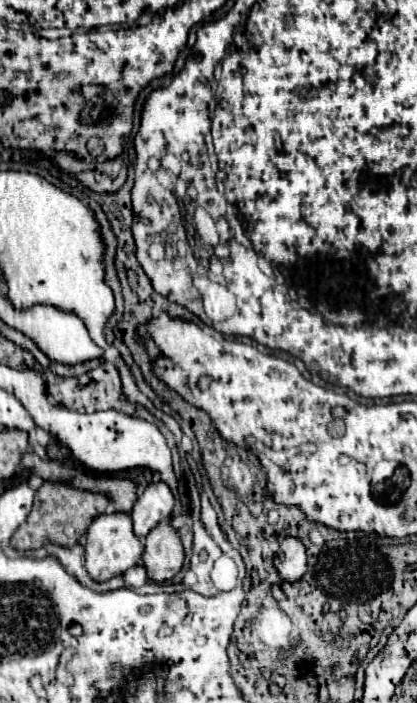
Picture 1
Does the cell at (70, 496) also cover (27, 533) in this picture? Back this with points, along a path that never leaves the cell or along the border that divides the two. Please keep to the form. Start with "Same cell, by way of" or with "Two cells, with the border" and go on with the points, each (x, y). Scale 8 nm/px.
Same cell, by way of (53, 516)

